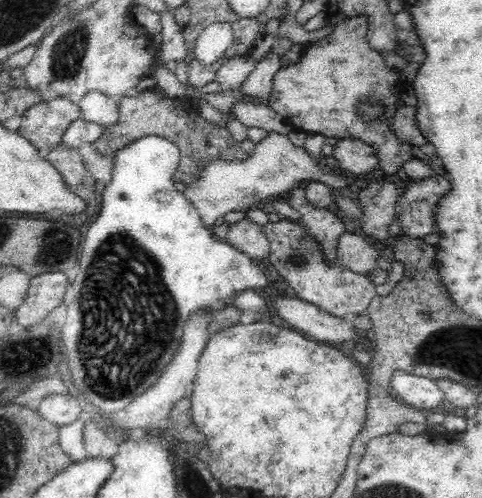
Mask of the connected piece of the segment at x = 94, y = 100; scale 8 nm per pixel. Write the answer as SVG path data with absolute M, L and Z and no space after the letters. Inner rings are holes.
M99 91L88 92L76 104L81 118L88 122L108 127L119 120L119 103Z

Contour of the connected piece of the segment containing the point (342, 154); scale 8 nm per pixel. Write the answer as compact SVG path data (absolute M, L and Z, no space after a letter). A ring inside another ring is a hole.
M342 139L333 148L333 156L340 168L362 174L379 166L378 152L374 147L358 139Z

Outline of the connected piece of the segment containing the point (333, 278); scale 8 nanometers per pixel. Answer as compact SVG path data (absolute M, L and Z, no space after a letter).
M281 217L277 222L262 226L269 240L268 260L294 290L298 299L312 303L328 314L344 318L347 314L355 318L366 315L367 308L376 294L376 284L367 275L348 270L337 261L325 260L319 242L299 221Z

